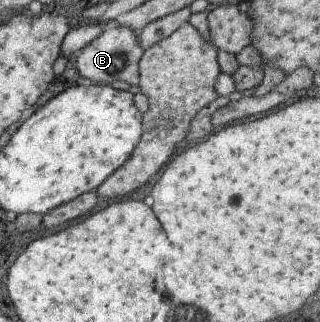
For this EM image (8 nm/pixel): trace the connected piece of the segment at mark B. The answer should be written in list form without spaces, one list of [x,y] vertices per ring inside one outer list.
[[[108,26],[104,27],[88,44],[81,48],[76,56],[76,68],[80,75],[85,76],[94,83],[102,83],[106,85],[116,82],[116,80],[125,80],[130,85],[137,84],[138,78],[138,61],[144,52],[137,43],[136,33],[126,27]]]

